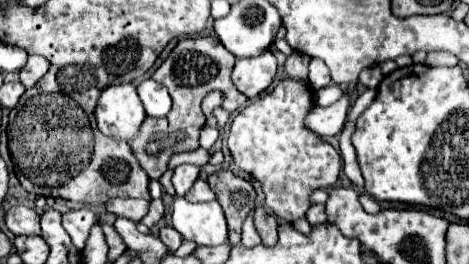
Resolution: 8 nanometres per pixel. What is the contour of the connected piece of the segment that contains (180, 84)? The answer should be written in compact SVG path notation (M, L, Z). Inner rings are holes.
M199 35L199 37L185 37L185 39L181 39L175 45L175 49L169 53L169 57L161 63L161 67L155 69L155 73L151 77L155 81L163 83L169 89L169 95L173 99L173 107L171 107L169 115L163 117L163 119L151 119L151 117L147 117L143 121L141 131L139 131L139 139L129 143L131 149L135 151L137 159L139 159L141 167L149 175L149 179L159 179L165 173L167 161L169 161L169 157L173 153L177 153L177 151L193 151L193 149L199 147L199 131L205 125L205 115L201 111L201 101L203 101L203 97L209 91L219 89L219 91L223 91L227 95L227 99L223 103L223 109L227 113L237 111L247 101L247 97L243 93L239 93L237 87L231 81L233 65L235 65L235 57L219 43L219 39ZM177 131L183 133L183 139L177 145L171 145L171 147L159 151L157 155L147 153L147 141L151 137L155 137L155 135L171 135L171 133L177 133Z

